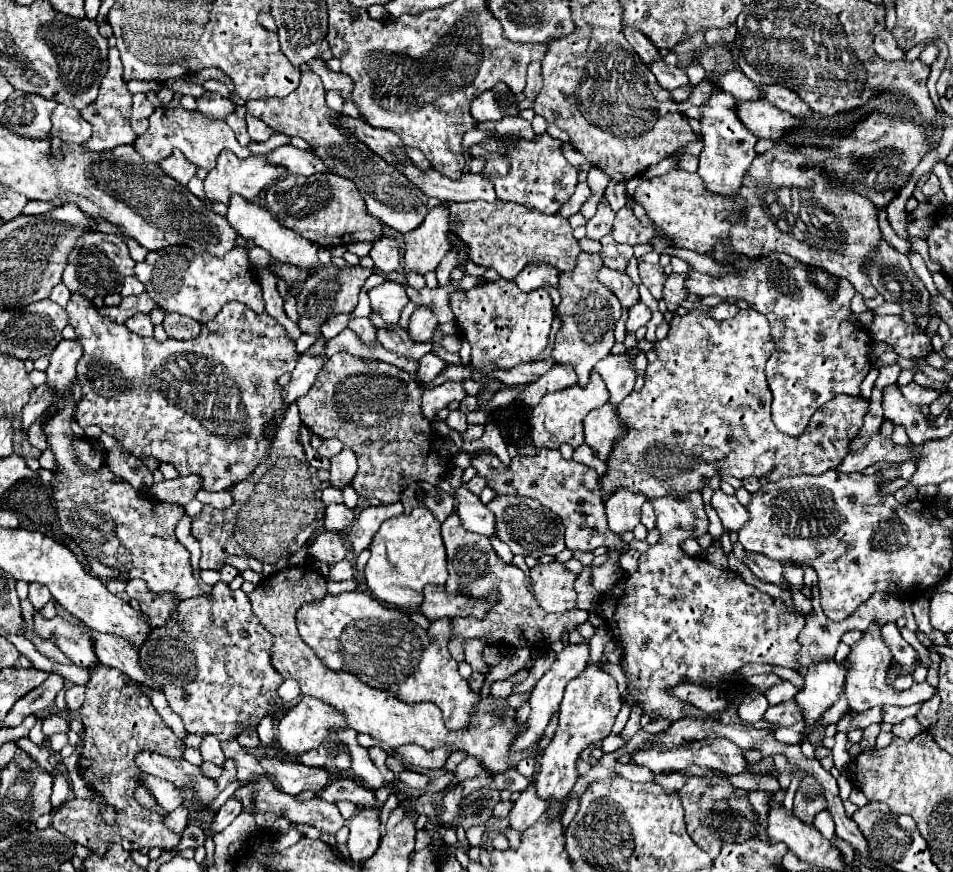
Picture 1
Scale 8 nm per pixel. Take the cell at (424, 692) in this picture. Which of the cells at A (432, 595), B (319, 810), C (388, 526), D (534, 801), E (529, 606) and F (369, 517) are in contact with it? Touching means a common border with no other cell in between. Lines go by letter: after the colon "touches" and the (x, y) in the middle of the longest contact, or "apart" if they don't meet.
A: touches (443, 617)
B: apart
C: touches (383, 602)
D: apart
E: touches (450, 642)
F: apart

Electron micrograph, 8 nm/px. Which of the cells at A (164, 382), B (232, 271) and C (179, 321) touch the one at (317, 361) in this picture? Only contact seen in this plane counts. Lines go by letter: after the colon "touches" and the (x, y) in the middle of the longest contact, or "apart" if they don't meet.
A: touches (282, 397)
B: apart
C: apart

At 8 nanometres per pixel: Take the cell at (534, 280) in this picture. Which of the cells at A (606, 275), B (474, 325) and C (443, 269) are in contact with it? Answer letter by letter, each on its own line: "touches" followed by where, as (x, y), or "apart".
A: apart
B: touches (525, 291)
C: apart

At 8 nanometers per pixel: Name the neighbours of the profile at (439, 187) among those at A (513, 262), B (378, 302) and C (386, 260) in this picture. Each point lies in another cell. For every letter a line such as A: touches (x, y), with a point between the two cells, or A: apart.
A: touches (471, 201)
B: apart
C: apart

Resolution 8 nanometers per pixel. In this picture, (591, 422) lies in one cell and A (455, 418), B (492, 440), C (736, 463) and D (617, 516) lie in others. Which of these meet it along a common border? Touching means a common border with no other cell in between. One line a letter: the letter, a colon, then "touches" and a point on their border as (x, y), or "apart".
A: apart
B: apart
C: touches (619, 435)
D: apart

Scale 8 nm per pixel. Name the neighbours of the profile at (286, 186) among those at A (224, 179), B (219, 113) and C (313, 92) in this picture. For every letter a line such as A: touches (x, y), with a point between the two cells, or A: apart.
A: touches (274, 180)
B: apart
C: touches (360, 195)

